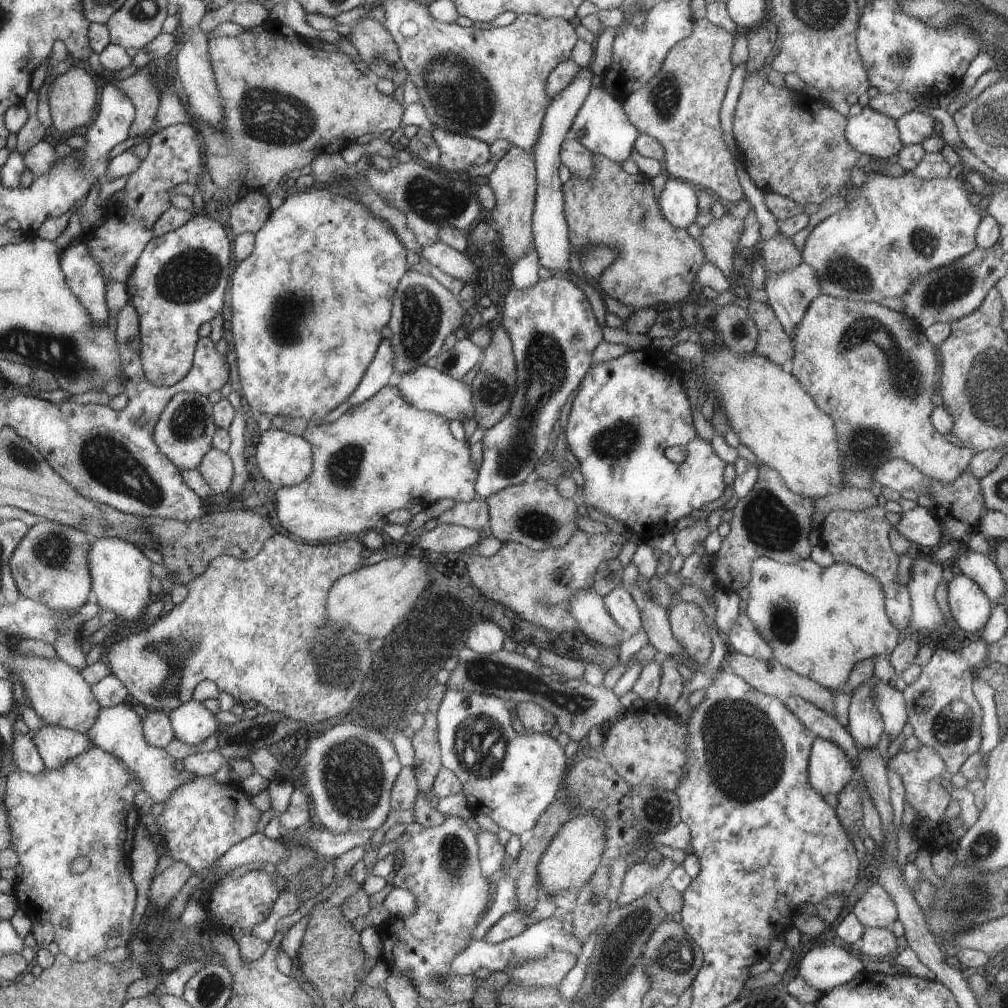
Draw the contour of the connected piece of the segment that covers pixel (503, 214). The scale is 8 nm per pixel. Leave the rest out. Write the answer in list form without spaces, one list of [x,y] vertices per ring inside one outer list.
[[[511,147],[488,175],[488,186],[494,193],[496,204],[492,209],[492,220],[499,234],[504,256],[510,264],[518,262],[533,249],[533,212],[536,208],[537,165],[535,156],[520,147]]]

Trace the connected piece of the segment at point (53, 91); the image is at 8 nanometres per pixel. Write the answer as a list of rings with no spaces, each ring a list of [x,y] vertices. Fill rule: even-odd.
[[[73,66],[66,75],[51,78],[48,92],[53,127],[58,132],[72,132],[91,124],[98,104],[98,88],[94,78]]]

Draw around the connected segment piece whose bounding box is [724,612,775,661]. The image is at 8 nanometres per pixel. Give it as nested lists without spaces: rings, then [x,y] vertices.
[[[739,612],[736,622],[728,635],[724,636],[729,650],[763,660],[775,659],[772,647],[762,638],[749,616]]]

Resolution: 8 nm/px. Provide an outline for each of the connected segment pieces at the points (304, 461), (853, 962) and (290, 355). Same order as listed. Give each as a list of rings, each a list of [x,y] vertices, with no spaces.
[[[268,428],[256,444],[256,464],[262,476],[279,488],[299,485],[312,472],[313,452],[311,444],[303,437],[289,432]]]
[[[828,942],[802,956],[798,968],[800,977],[817,991],[825,993],[850,982],[865,966],[846,949]]]
[[[328,188],[312,190],[312,192],[298,190],[290,196],[284,196],[283,204],[270,213],[266,224],[255,234],[254,252],[246,260],[237,264],[232,276],[233,281],[230,282],[230,308],[233,312],[230,332],[232,332],[234,352],[236,352],[240,377],[239,393],[242,399],[264,416],[300,417],[308,420],[310,424],[321,422],[326,414],[347,401],[364,380],[375,357],[374,354],[377,354],[383,341],[380,332],[390,320],[392,296],[404,274],[406,274],[404,244],[393,228],[385,220],[374,217],[365,204],[338,196]]]

